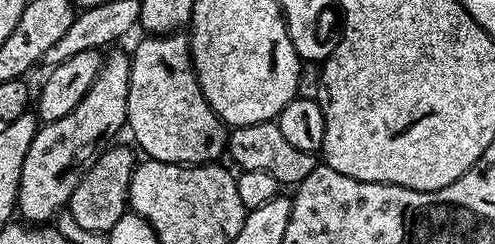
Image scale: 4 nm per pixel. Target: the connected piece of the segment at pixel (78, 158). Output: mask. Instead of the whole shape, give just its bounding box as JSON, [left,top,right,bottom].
[16,51,131,226]

